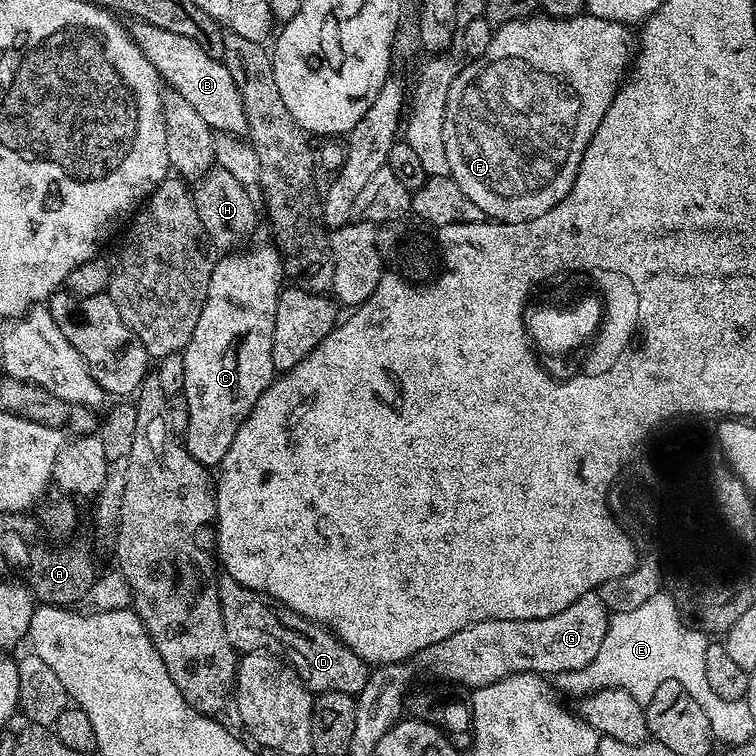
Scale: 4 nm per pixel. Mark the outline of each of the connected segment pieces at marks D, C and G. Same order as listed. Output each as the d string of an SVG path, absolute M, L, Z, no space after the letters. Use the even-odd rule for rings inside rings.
M227 576L219 581L219 596L226 634L237 652L261 651L267 643L279 646L281 653L288 652L287 661L314 694L346 692L357 696L365 688L370 666L324 625L305 619L292 608L277 604L272 597L253 588L242 587Z
M268 244L250 249L245 256L224 254L217 259L210 274L210 290L206 290L202 314L198 314L198 326L194 326L194 334L190 334L190 342L183 350L186 382L182 401L188 407L188 433L185 431L182 439L188 453L205 466L218 466L222 458L226 458L226 450L230 450L234 434L238 434L242 422L246 422L258 398L262 398L277 375L270 358L270 346L274 338L274 314L286 273L279 248Z
M587 592L578 602L570 602L566 610L550 614L550 618L533 620L483 620L474 622L450 638L431 644L419 653L418 660L440 682L455 682L468 690L490 686L519 672L577 672L590 662L608 633L610 611L596 592Z

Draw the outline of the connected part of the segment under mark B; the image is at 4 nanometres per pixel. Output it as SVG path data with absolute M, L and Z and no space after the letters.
M133 23L130 28L132 41L150 58L150 62L160 75L161 81L171 91L182 94L194 110L198 110L202 122L206 122L217 133L229 137L243 137L248 131L246 110L242 110L242 94L238 94L238 86L234 86L234 78L230 78L230 70L226 70L223 59L215 60L194 42L194 38L185 38L182 34L170 34L170 30L162 30L162 26Z

